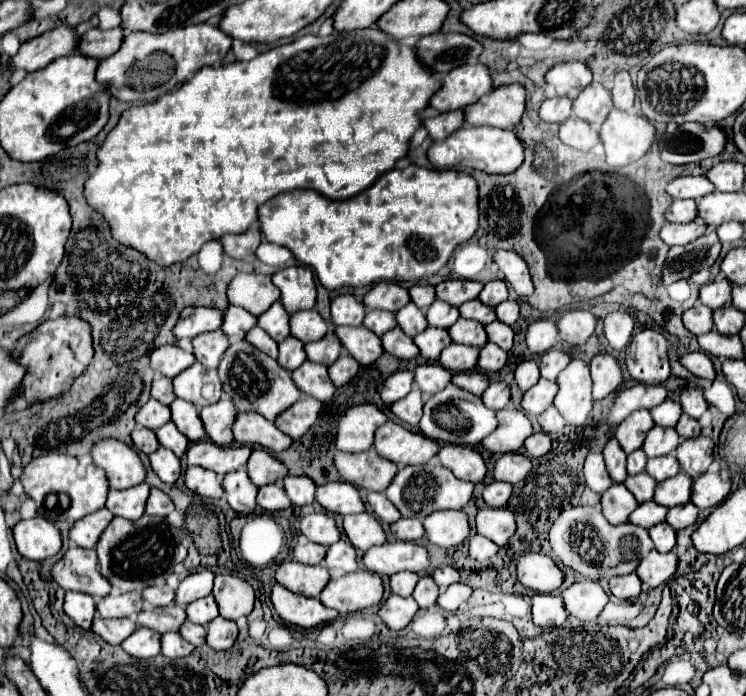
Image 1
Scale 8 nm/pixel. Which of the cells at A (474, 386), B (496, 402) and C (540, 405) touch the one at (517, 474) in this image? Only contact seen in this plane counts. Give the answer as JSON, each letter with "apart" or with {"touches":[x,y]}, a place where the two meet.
{"A":"apart","B":"apart","C":"apart"}

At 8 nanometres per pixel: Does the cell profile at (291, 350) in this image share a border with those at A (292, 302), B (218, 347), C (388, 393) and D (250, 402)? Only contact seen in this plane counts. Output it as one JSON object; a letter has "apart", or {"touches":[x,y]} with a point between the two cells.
{"A":"apart","B":"apart","C":"apart","D":{"touches":[281,367]}}

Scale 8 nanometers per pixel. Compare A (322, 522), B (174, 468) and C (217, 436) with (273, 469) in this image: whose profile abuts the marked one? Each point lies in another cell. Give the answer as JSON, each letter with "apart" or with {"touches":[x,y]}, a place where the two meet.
{"A":"apart","B":"apart","C":"apart"}

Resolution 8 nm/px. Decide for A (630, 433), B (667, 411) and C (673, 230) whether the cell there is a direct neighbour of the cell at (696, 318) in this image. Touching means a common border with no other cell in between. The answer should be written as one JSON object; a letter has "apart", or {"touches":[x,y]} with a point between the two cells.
{"A":"apart","B":"apart","C":"apart"}

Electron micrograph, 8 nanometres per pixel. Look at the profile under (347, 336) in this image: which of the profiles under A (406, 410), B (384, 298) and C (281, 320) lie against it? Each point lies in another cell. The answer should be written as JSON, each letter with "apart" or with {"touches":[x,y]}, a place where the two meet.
{"A":"apart","B":"apart","C":"apart"}

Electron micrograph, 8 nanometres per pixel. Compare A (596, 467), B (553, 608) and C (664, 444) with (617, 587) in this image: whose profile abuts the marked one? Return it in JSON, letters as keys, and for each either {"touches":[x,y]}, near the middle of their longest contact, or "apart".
{"A":"apart","B":"apart","C":"apart"}

